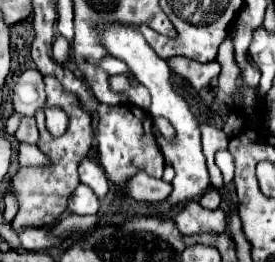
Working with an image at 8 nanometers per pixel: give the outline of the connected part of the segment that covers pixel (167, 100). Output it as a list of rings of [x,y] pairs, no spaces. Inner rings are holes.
[[[107,23],[101,27],[99,31],[99,39],[105,47],[105,51],[109,51],[109,55],[121,59],[129,69],[131,73],[135,75],[137,81],[141,81],[149,93],[151,93],[151,107],[149,107],[149,113],[153,115],[163,115],[171,121],[173,129],[175,129],[175,139],[173,141],[167,141],[167,139],[159,139],[159,149],[161,153],[165,155],[165,159],[171,163],[171,167],[175,169],[175,179],[173,179],[173,191],[171,195],[161,201],[161,203],[153,203],[155,209],[159,213],[167,213],[171,211],[175,205],[179,203],[185,203],[185,201],[193,201],[193,199],[199,199],[209,187],[211,187],[211,181],[209,181],[209,171],[207,171],[207,165],[205,165],[205,155],[201,151],[201,131],[199,131],[199,119],[191,113],[191,107],[189,103],[185,101],[183,95],[179,95],[179,91],[173,87],[173,81],[171,81],[171,69],[167,65],[165,59],[161,59],[153,49],[151,45],[145,41],[145,37],[131,25],[119,25],[119,23]]]

